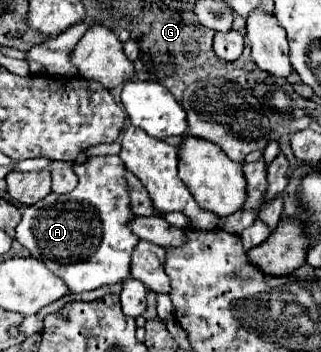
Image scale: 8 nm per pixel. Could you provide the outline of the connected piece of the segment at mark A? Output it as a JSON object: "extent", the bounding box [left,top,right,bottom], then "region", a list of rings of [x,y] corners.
{"extent":[16,155,140,293],"region":[[[118,155],[108,157],[92,157],[86,159],[84,165],[74,167],[78,175],[78,187],[72,193],[58,195],[50,193],[42,201],[28,205],[22,213],[22,221],[16,227],[16,239],[30,251],[32,257],[40,259],[52,273],[66,281],[70,293],[86,293],[98,289],[102,285],[114,285],[130,277],[130,253],[134,245],[140,241],[130,229],[128,221],[132,219],[128,187],[124,177],[124,163]]]}

